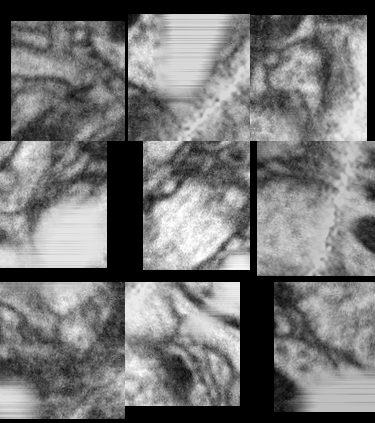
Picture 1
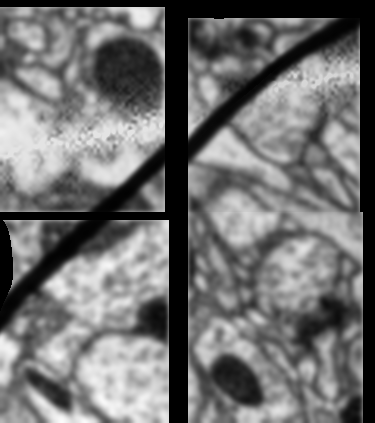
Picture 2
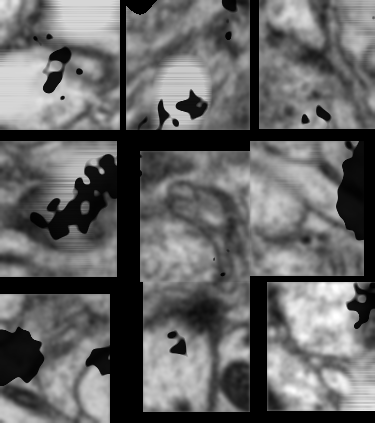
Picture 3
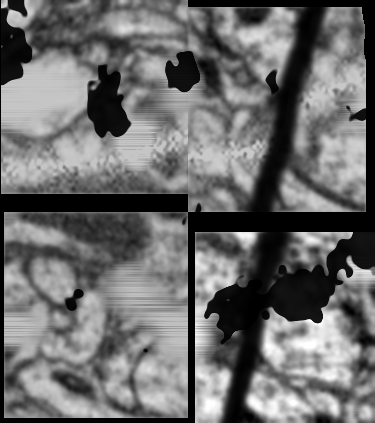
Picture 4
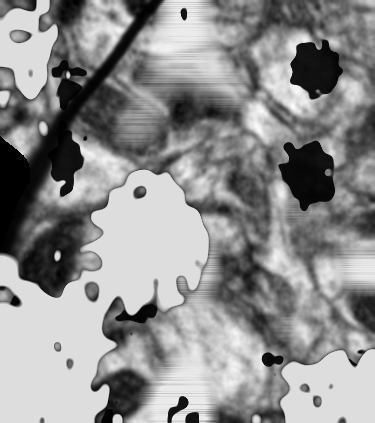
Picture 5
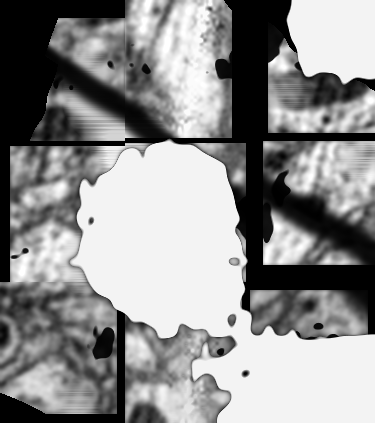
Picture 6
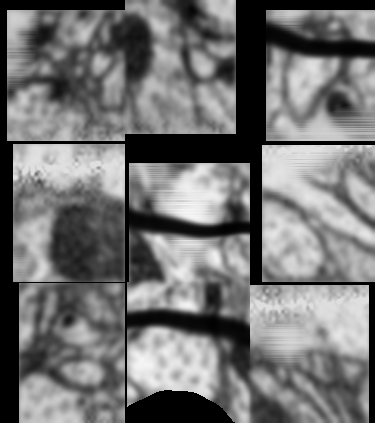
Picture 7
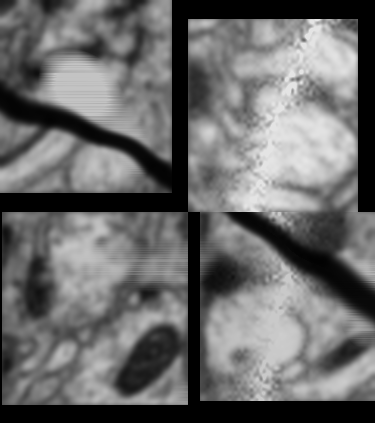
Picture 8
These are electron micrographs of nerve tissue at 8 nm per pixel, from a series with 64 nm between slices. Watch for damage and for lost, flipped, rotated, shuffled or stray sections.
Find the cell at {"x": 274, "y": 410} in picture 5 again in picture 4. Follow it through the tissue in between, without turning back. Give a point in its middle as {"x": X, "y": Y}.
{"x": 117, "y": 371}

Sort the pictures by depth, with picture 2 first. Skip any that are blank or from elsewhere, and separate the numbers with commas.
2, 7, 8, 3, 4, 1, 6, 5

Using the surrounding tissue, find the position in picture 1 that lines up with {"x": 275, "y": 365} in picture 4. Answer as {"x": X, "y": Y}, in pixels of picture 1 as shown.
{"x": 318, "y": 334}

